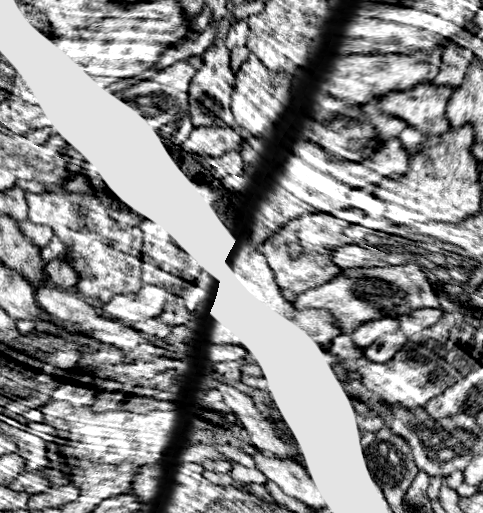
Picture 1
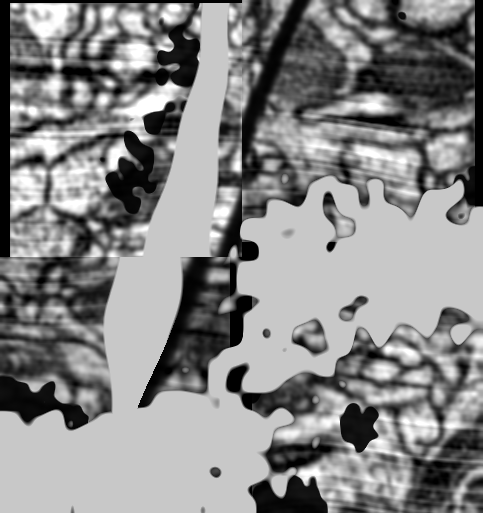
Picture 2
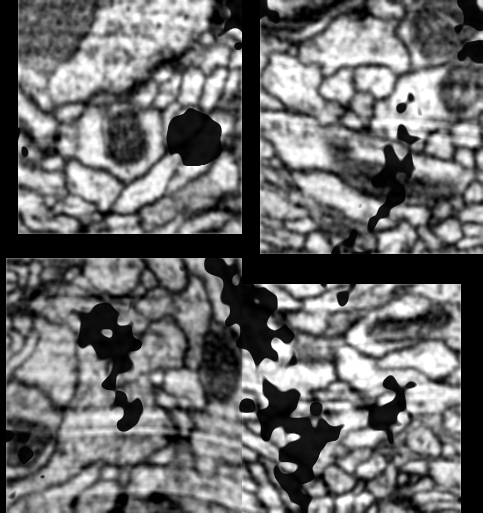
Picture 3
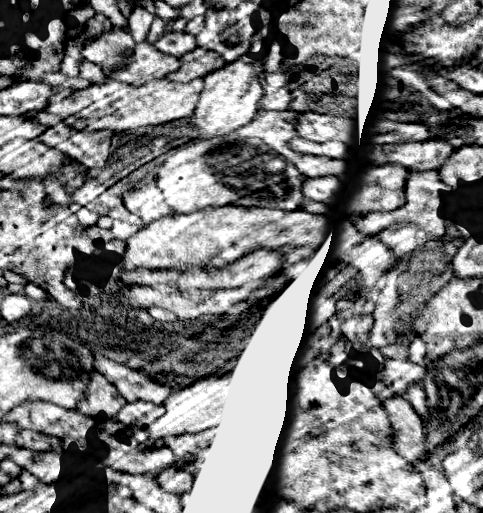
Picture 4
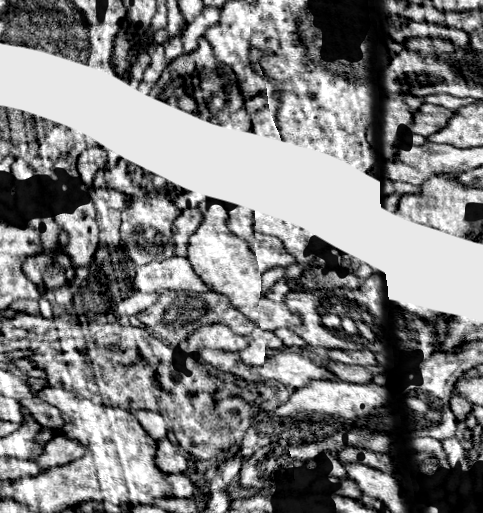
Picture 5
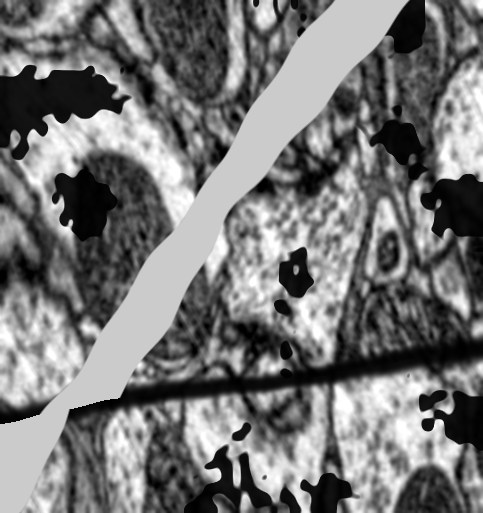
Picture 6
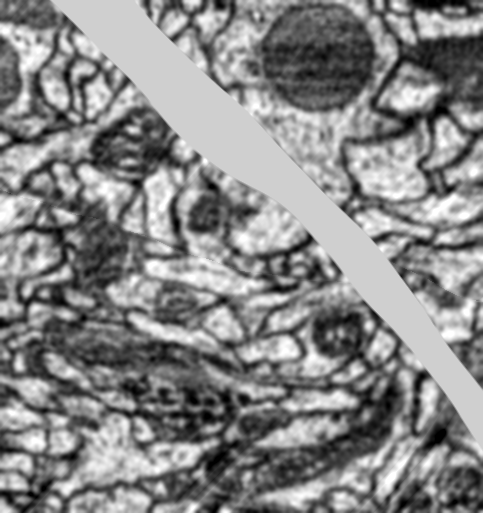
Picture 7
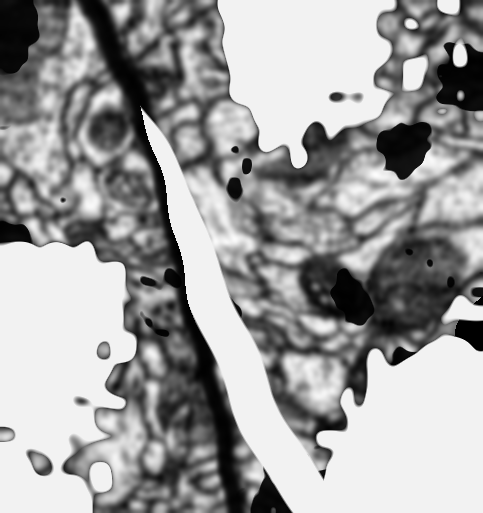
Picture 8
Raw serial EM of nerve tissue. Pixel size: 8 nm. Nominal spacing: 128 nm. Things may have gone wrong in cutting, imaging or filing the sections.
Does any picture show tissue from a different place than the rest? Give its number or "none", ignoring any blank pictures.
6

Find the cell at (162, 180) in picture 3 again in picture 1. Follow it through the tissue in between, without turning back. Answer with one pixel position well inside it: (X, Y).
(206, 141)

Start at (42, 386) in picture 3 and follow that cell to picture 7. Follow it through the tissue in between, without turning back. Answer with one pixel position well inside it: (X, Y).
(203, 218)

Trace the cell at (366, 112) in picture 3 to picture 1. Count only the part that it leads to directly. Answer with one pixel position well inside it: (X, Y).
(383, 350)

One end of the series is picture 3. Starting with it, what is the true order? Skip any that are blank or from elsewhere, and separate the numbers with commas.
3, 1, 8, 5, 7, 2, 4

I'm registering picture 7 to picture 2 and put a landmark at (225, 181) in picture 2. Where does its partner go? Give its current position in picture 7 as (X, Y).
(129, 199)

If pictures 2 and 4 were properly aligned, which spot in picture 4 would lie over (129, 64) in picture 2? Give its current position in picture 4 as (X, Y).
(122, 70)

